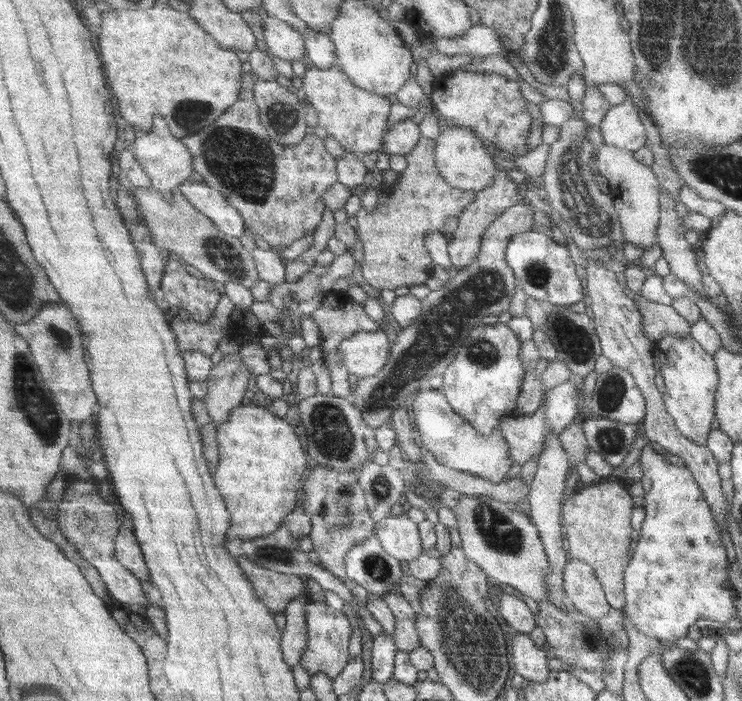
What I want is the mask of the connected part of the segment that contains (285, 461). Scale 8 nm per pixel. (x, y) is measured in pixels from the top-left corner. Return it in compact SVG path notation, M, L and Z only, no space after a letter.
M249 405L235 408L230 419L218 423L219 446L221 446L221 464L215 474L215 482L223 496L227 496L227 506L231 508L231 532L227 534L229 540L235 538L243 541L269 536L285 524L287 516L297 508L297 492L307 470L307 456L303 446L285 419L277 417L271 410L261 406Z

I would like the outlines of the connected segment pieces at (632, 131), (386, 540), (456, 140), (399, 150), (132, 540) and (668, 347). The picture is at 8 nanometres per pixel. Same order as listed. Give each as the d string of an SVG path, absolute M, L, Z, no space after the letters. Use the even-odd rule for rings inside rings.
M629 98L621 104L610 105L599 123L603 144L633 152L646 143L644 128L636 108Z
M407 513L377 522L376 536L386 551L399 560L415 560L425 550L420 528Z
M445 127L437 140L436 161L442 175L455 188L479 192L489 188L495 180L496 163L501 159L493 160L491 154L485 150L485 144L481 142L473 131L466 127Z
M406 119L393 126L389 126L386 136L384 136L382 152L388 155L411 154L423 137L419 126L420 124L415 124L415 121L412 119Z
M121 525L116 538L116 557L127 570L133 572L141 580L152 580L146 556L143 554L134 529L129 530Z
M665 333L659 341L652 344L652 348L652 356L653 358L657 358L657 362L659 362L661 377L665 385L665 391L661 394L665 412L673 419L675 428L685 438L688 438L697 446L705 447L706 436L711 430L709 424L711 424L711 420L713 420L715 415L713 398L718 380L712 356L707 355L707 352L703 351L701 346L695 340L691 339L689 335L673 337L673 335Z

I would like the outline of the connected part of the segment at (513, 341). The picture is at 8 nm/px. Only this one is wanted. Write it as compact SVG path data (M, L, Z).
M504 318L493 325L473 327L467 339L462 342L455 361L441 377L444 383L439 392L449 400L449 405L455 413L468 420L483 436L489 436L494 430L499 429L505 417L517 415L517 401L526 378L525 366L521 362L521 342L517 334L507 326Z

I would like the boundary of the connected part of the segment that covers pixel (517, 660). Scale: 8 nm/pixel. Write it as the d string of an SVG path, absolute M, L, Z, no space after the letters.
M517 632L512 638L514 670L528 681L545 682L549 672L545 660L549 656L529 639L528 634Z

